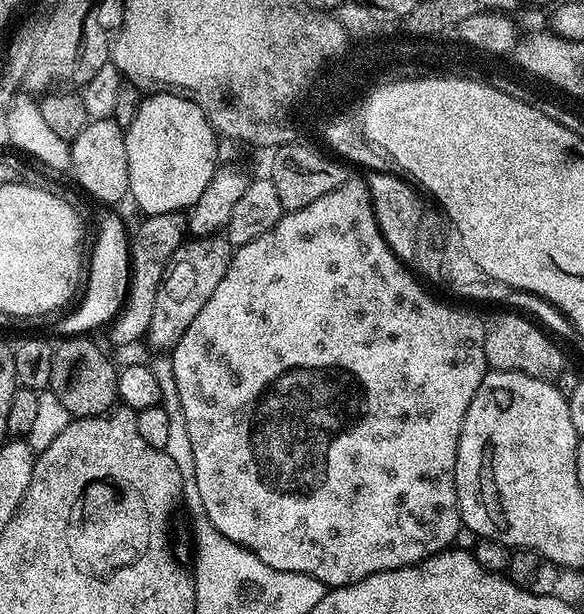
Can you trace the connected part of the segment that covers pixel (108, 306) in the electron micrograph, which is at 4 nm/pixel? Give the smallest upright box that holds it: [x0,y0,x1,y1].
[56,207,130,337]

